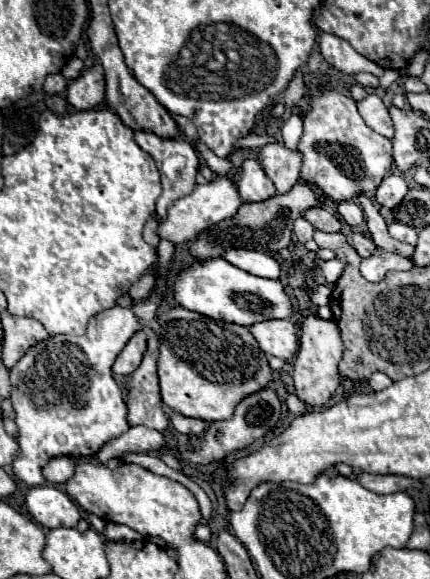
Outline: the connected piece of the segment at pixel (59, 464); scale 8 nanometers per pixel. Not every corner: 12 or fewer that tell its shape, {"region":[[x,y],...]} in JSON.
{"region":[[67,456],[53,458],[43,474],[51,484],[63,484],[75,474]]}

